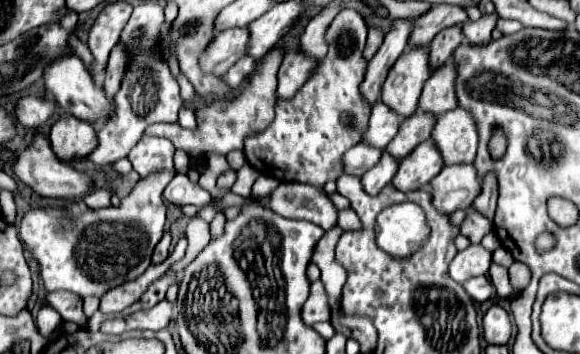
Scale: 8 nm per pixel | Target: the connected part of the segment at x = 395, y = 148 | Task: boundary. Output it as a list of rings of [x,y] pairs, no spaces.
[[[417,110],[411,118],[403,120],[397,136],[391,140],[391,144],[387,144],[387,148],[383,152],[391,152],[395,156],[395,160],[403,160],[421,142],[431,138],[431,130],[433,130],[435,122],[437,122],[437,118],[433,114]]]

